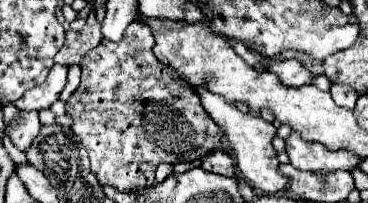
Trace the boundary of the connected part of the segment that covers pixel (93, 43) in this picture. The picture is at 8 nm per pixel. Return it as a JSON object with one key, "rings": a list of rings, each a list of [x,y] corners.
{"rings":[[[96,22],[94,26],[84,26],[80,32],[68,30],[66,32],[66,42],[60,48],[60,52],[56,54],[56,64],[62,66],[72,66],[72,64],[80,64],[82,58],[94,50],[98,44],[102,42],[102,34],[100,34],[100,22]]]}

